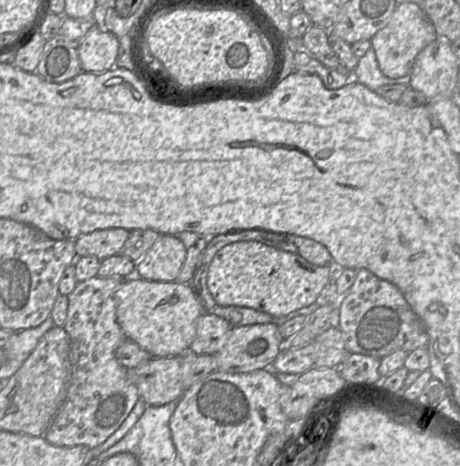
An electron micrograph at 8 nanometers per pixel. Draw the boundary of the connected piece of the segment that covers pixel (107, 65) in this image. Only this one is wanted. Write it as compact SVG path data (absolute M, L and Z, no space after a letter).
M97 26L91 28L77 47L83 72L105 72L115 66L119 38Z

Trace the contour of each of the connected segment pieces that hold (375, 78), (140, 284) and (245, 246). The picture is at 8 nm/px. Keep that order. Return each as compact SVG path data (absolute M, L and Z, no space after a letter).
M372 47L359 59L357 66L351 73L353 79L373 91L383 85L403 84L409 86L410 81L409 74L400 78L386 77L379 69L376 54Z
M125 278L115 292L116 317L125 340L131 340L151 357L178 356L189 352L203 305L190 284Z
M239 241L221 248L212 258L206 284L220 306L240 306L270 314L274 319L314 303L329 281L332 262L325 266L308 263L297 253L258 241Z

